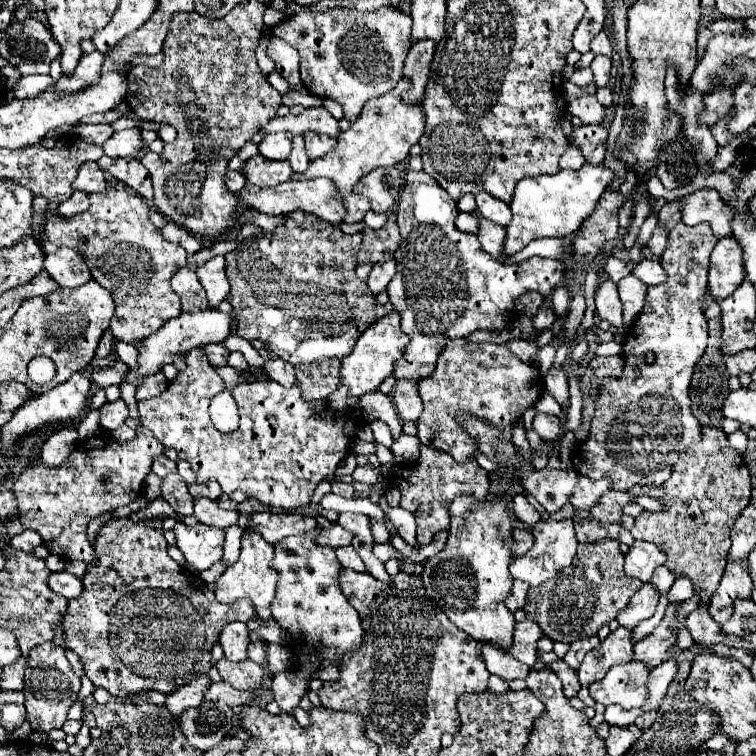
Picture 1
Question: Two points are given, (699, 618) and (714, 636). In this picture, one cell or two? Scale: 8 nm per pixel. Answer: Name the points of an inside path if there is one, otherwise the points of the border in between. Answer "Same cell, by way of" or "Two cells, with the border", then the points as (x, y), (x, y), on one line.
Same cell, by way of (709, 630)

